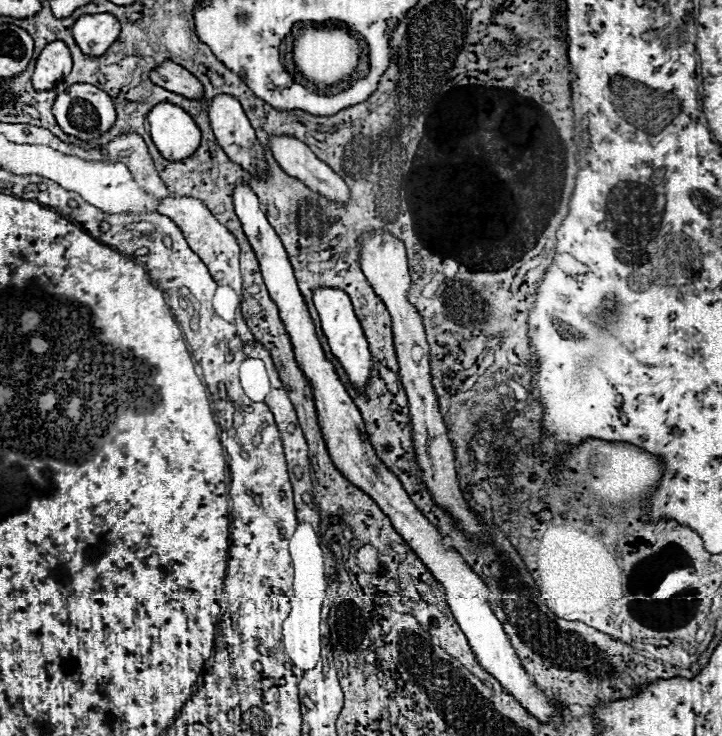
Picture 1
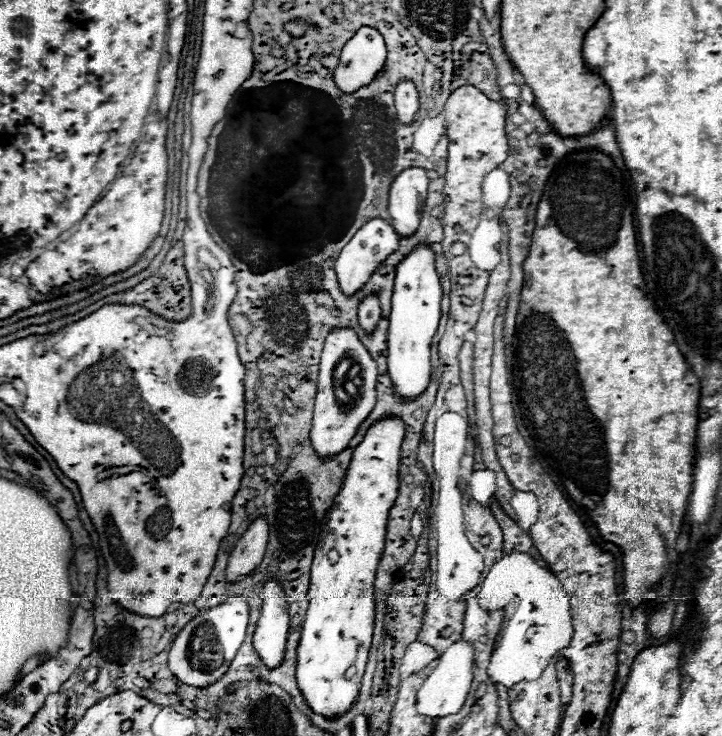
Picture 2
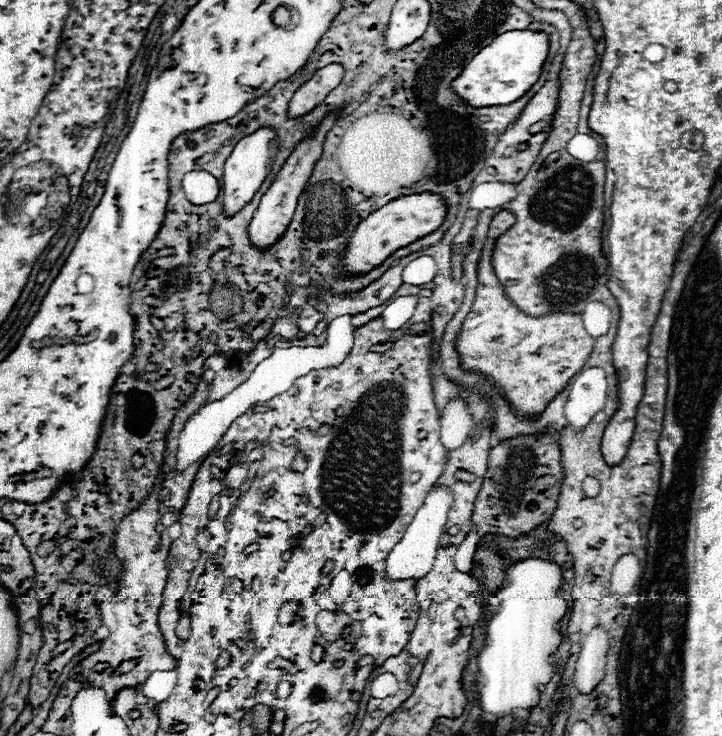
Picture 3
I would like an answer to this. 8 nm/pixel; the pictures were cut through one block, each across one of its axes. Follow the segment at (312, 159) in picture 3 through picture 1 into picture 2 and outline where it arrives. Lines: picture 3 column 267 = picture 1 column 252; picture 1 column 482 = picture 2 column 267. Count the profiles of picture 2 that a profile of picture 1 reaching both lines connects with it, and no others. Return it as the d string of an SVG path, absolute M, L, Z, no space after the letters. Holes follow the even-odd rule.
M276 580L264 584L264 600L254 632L254 650L272 670L284 662L286 642L290 634L290 616L284 592Z

